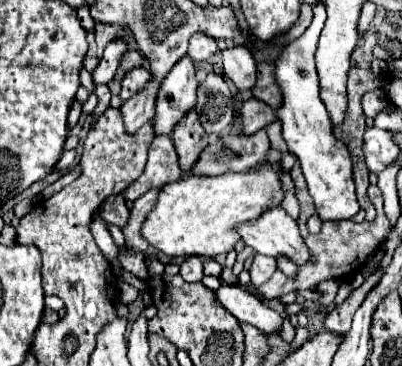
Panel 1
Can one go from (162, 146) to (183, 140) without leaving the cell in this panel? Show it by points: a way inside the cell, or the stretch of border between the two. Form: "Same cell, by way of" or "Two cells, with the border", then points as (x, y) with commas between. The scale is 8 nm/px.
Two cells, with the border (169, 136), (170, 139), (172, 139), (172, 143), (174, 144), (176, 150), (178, 163), (180, 164), (180, 167), (182, 168), (182, 171), (184, 173)

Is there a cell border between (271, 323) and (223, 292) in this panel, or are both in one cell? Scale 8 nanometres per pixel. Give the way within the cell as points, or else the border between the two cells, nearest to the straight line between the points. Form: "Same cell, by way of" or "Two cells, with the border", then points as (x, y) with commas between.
Same cell, by way of (246, 307)

